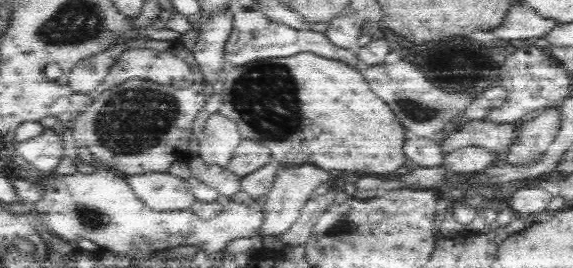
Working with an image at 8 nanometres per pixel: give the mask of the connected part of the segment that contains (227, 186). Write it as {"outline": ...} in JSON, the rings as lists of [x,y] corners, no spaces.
{"outline":[[[199,156],[191,157],[187,163],[191,175],[211,186],[221,196],[231,199],[240,191],[241,177],[229,170],[228,165],[207,163]]]}

